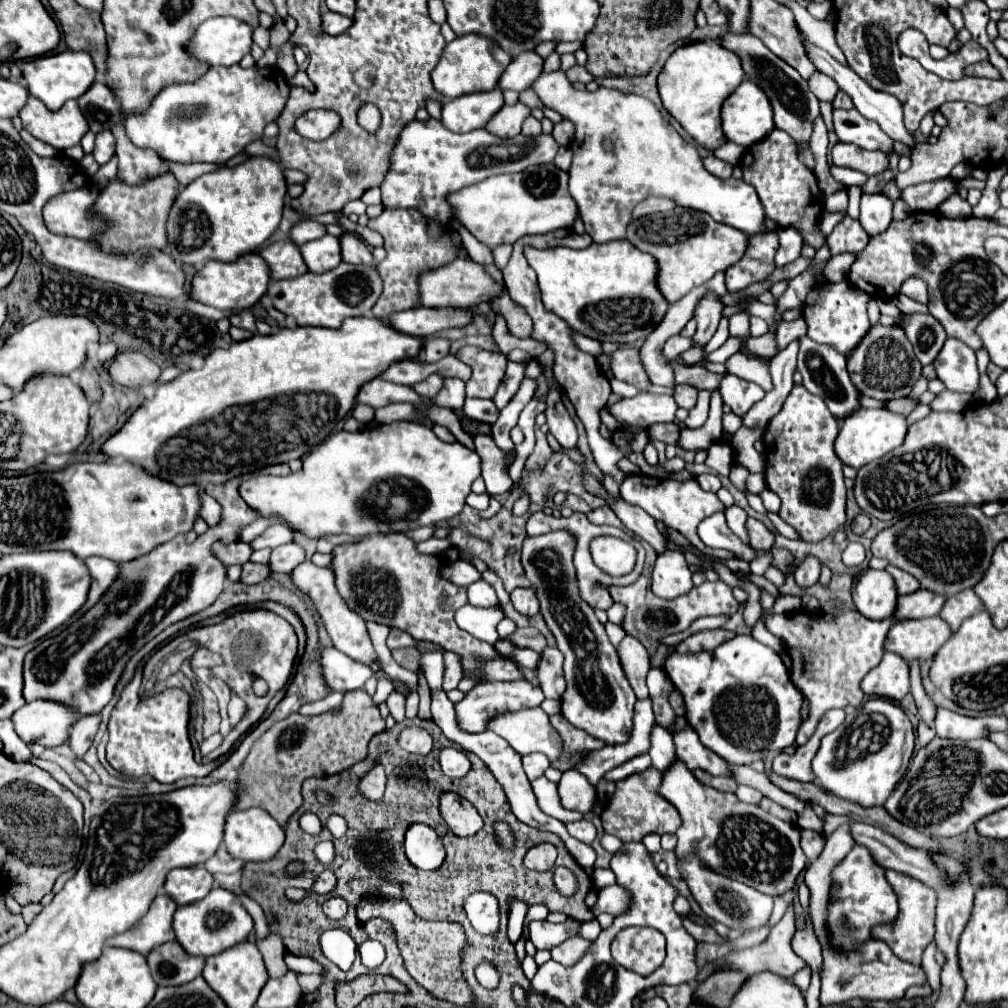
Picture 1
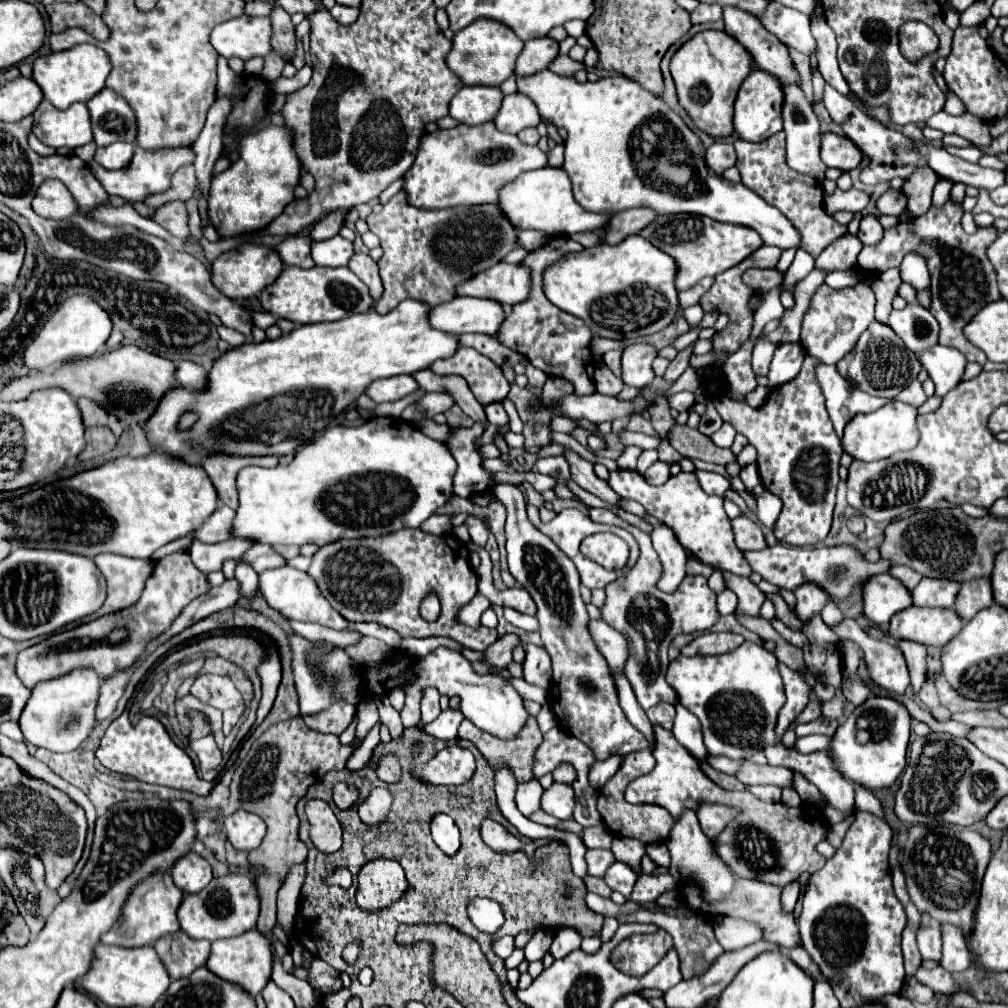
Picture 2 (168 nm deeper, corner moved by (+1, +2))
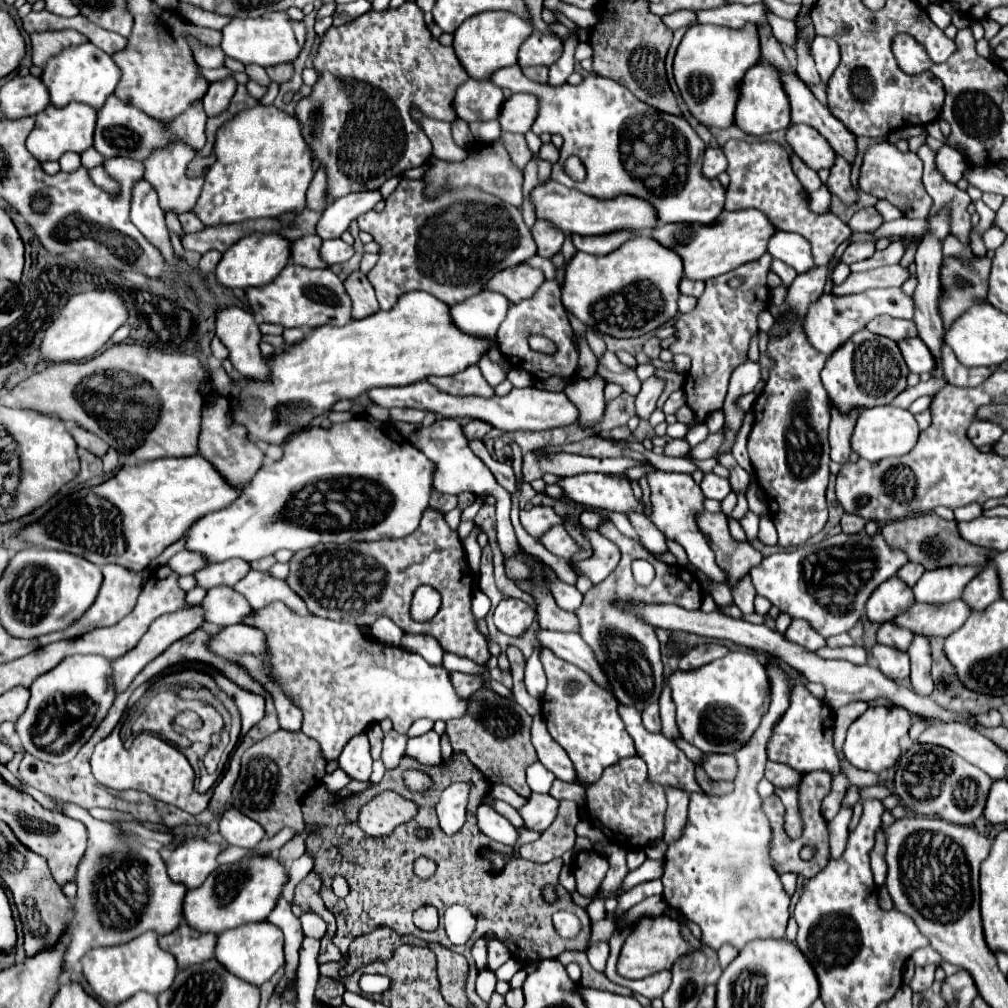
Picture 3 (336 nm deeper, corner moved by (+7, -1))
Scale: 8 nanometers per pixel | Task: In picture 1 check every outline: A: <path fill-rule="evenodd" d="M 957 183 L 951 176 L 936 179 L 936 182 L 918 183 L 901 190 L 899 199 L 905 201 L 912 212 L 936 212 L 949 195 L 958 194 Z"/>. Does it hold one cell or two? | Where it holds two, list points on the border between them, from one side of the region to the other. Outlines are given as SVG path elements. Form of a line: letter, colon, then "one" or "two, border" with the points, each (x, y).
A: one

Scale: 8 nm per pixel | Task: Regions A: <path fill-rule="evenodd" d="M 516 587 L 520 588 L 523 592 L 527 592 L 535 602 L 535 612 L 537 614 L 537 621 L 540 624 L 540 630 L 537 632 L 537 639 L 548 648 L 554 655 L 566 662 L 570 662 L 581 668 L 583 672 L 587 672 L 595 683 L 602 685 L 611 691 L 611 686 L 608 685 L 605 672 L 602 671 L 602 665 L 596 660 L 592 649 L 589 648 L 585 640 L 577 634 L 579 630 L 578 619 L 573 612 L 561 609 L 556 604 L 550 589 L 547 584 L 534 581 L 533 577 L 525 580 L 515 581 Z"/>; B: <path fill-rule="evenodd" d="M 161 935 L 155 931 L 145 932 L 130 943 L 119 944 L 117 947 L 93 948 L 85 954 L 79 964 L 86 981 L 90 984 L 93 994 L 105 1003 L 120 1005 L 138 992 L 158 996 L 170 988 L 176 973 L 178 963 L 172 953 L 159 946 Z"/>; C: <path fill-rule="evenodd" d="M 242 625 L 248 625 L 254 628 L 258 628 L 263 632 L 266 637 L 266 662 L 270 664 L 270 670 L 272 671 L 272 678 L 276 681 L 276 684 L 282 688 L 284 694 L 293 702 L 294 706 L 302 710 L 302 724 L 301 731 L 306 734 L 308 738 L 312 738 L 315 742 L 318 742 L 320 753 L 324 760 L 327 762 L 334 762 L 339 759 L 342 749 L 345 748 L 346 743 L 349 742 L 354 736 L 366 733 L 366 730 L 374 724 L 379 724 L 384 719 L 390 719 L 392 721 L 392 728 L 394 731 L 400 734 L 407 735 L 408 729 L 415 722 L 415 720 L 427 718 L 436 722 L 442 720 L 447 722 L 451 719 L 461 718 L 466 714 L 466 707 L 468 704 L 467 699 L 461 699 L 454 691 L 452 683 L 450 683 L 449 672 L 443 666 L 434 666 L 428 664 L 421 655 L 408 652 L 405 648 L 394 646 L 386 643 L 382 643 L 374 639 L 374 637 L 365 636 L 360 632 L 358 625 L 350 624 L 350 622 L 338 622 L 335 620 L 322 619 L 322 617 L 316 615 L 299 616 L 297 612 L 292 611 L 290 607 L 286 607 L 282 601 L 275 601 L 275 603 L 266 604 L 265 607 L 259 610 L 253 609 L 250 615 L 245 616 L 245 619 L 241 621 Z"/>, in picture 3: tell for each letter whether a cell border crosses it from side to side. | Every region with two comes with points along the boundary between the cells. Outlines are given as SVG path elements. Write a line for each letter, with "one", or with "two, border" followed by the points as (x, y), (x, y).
A: two, border (540, 629), (547, 628), (560, 631), (574, 631), (576, 633)
B: one
C: one

